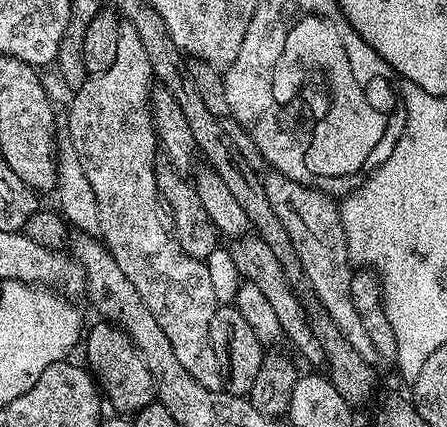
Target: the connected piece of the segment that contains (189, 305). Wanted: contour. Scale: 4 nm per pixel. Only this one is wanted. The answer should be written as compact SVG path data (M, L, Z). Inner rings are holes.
M128 23L121 24L119 27L119 40L116 45L115 59L112 61L111 67L107 67L107 71L86 77L83 87L72 94L73 102L69 105L68 140L75 147L75 151L79 155L79 163L83 163L83 175L87 175L88 181L91 182L91 187L95 190L95 203L99 203L99 223L101 224L99 235L103 240L105 248L113 256L115 263L119 263L119 268L123 270L123 275L127 275L127 279L131 279L131 283L135 283L135 291L139 291L143 303L147 303L151 315L155 315L155 320L159 322L159 327L163 327L163 331L167 334L167 339L171 339L171 348L175 350L175 355L179 358L179 363L183 363L183 367L187 367L187 371L191 371L191 375L196 381L203 383L203 387L221 389L223 385L221 364L215 355L215 347L209 334L211 331L211 315L215 315L219 304L217 289L213 286L213 277L209 274L208 264L205 261L196 261L195 258L183 251L183 247L179 247L176 237L173 236L173 216L170 215L169 206L161 198L161 192L155 183L155 171L153 168L159 159L159 142L157 133L153 129L153 114L149 112L149 95L154 85L155 78L151 71L151 62L147 59L147 51L143 47L143 42L139 40L139 31L135 31L135 27Z

